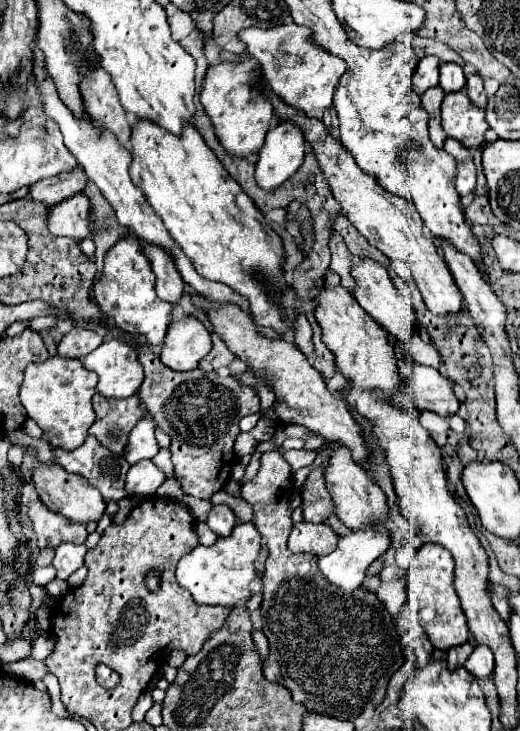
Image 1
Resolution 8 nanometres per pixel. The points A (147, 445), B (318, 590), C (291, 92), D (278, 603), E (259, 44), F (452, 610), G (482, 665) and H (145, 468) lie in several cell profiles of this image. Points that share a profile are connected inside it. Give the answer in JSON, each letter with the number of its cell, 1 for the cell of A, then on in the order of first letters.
{"A":1,"B":2,"C":3,"D":2,"E":3,"F":4,"G":5,"H":6}

